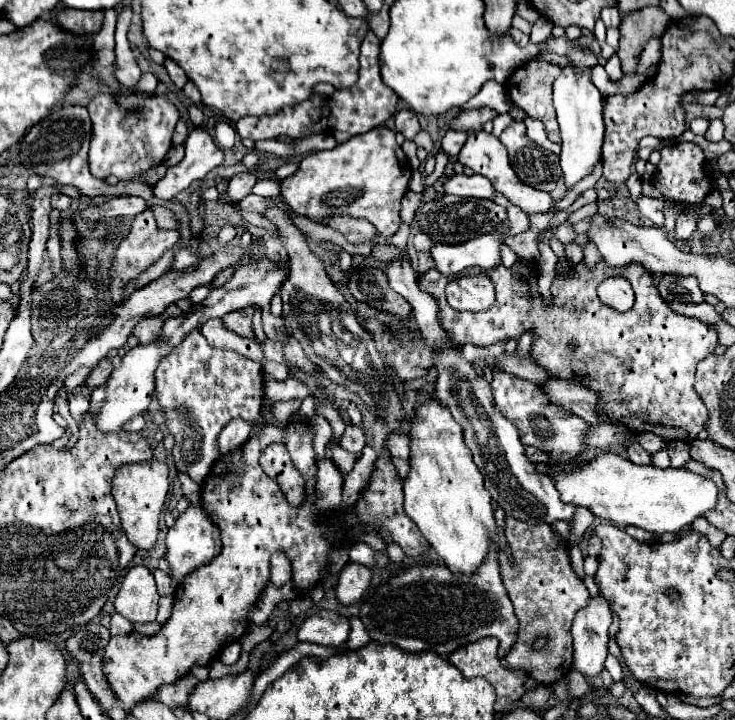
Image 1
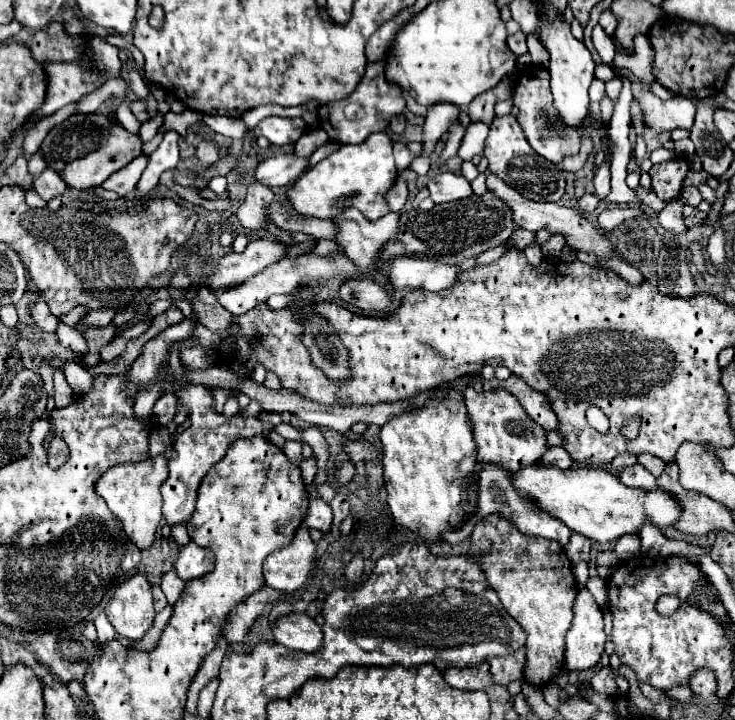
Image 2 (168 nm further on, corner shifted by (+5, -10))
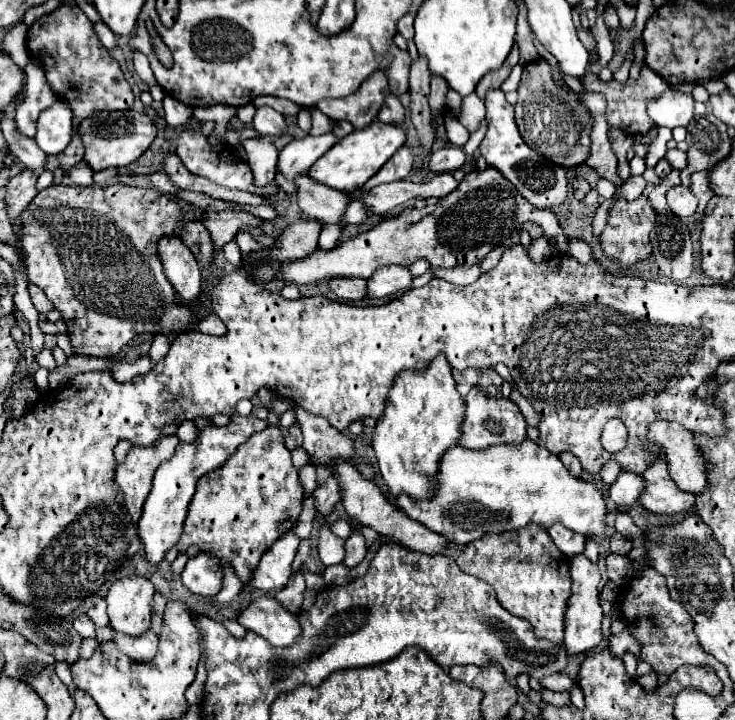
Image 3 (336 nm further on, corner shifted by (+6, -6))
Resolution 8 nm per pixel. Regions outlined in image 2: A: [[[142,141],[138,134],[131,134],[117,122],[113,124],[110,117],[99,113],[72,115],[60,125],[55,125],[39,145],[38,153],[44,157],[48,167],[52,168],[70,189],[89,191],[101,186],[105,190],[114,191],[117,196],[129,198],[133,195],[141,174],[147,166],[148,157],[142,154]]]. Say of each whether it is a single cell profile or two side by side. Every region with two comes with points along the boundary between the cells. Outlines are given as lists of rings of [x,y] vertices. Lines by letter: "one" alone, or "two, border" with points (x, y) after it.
A: two, border (141, 154), (115, 170), (101, 185)

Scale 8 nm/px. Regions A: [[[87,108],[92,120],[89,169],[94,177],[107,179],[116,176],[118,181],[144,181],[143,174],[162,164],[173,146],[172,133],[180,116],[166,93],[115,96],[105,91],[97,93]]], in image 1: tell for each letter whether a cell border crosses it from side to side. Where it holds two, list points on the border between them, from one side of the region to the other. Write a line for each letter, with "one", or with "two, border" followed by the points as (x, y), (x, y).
A: one

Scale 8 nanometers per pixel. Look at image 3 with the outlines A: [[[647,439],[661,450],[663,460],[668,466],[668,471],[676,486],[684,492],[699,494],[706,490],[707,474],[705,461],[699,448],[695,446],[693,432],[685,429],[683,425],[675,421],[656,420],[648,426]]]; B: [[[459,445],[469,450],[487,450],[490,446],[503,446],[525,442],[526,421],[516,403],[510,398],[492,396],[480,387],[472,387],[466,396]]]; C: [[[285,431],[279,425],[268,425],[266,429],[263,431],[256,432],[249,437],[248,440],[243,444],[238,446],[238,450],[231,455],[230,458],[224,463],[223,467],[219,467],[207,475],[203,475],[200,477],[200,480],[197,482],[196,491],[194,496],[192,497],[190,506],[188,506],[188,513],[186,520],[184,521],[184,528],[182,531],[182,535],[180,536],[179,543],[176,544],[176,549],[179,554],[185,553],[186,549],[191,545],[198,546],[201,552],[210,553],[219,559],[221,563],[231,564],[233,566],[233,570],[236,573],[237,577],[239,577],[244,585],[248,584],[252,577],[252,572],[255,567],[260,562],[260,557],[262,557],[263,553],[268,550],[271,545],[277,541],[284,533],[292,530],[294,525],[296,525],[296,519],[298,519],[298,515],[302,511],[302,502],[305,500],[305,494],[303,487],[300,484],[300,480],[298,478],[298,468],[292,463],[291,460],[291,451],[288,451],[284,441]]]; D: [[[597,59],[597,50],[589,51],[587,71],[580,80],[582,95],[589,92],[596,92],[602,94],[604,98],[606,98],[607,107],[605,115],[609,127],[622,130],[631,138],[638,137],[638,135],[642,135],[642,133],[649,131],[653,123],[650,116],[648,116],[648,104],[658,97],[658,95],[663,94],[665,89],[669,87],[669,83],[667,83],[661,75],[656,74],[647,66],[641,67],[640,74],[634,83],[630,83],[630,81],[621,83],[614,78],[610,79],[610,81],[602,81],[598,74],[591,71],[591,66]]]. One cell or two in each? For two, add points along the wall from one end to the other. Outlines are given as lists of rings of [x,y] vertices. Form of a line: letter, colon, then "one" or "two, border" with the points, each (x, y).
A: one
B: one
C: one
D: one

